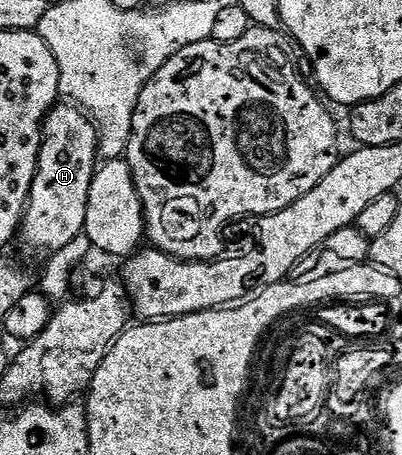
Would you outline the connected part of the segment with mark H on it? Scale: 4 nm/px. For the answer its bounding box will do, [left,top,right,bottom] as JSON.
[19,104,98,254]

